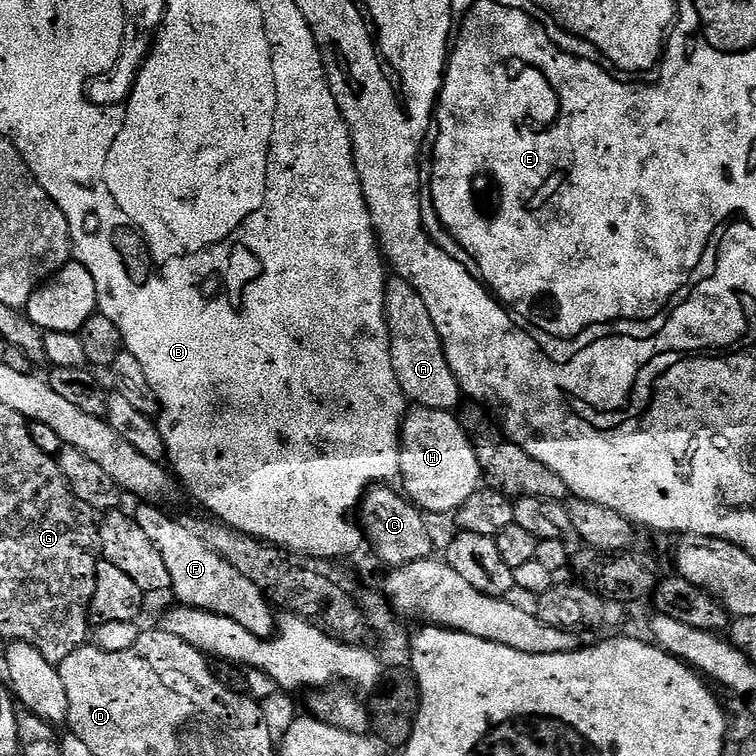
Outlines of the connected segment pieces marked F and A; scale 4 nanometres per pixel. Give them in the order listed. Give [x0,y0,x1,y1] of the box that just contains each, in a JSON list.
[[134,502,278,638],[384,279,462,412]]

